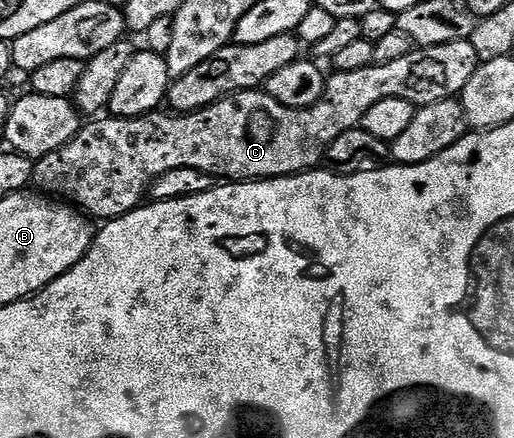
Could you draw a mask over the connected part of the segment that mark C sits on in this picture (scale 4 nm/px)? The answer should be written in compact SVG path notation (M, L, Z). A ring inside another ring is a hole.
M470 41L423 46L411 49L408 56L392 64L359 68L356 72L340 70L331 73L326 79L324 96L307 110L284 108L284 104L272 100L272 96L261 89L256 89L241 90L238 94L221 98L194 114L155 112L139 118L102 116L87 121L67 146L61 146L56 152L48 152L48 156L37 159L33 185L39 186L37 189L43 195L53 196L85 212L91 219L109 220L124 216L143 205L151 184L164 176L164 172L172 172L172 168L196 168L215 180L231 182L256 182L263 178L289 178L291 174L304 174L325 159L326 150L336 136L361 127L364 115L368 108L372 108L372 104L395 98L408 100L417 108L458 98L468 80L472 80L472 72L476 72L479 64L476 48L472 48Z

